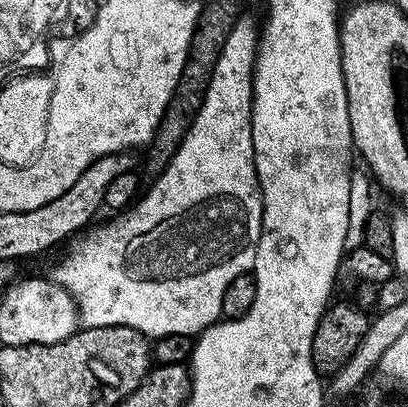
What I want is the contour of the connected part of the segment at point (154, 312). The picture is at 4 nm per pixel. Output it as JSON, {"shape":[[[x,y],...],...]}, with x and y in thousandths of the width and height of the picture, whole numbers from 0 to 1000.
{"shape":[[[591,47],[576,59],[571,76],[561,76],[561,96],[551,96],[551,115],[542,115],[542,135],[532,143],[532,155],[522,165],[517,201],[502,224],[502,243],[493,253],[493,273],[483,273],[483,283],[444,351],[444,361],[424,381],[414,410],[404,410],[404,420],[385,442],[368,447],[363,464],[370,467],[360,477],[353,472],[328,496],[319,518],[284,531],[292,536],[284,543],[267,545],[265,553],[235,550],[230,558],[216,560],[201,580],[172,595],[172,602],[176,600],[174,614],[137,646],[130,686],[142,700],[159,705],[159,715],[174,720],[184,752],[194,759],[194,786],[206,801],[277,803],[279,799],[304,799],[306,803],[326,803],[338,818],[353,821],[370,833],[387,833],[404,823],[453,823],[456,828],[485,823],[547,779],[551,705],[561,705],[561,695],[571,695],[571,686],[581,686],[581,676],[615,671],[623,663],[630,597],[645,572],[645,472],[635,464],[635,432],[625,418],[620,322],[615,319],[615,256],[620,253],[620,184],[625,182],[627,128],[630,61],[605,52],[605,47]]]}

